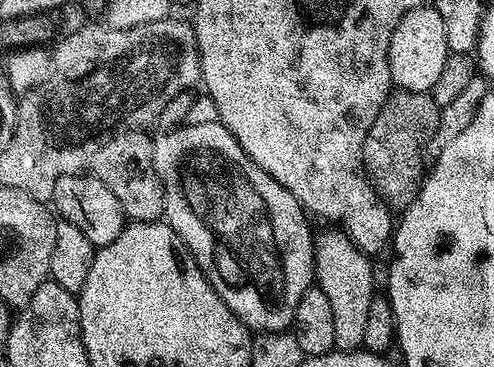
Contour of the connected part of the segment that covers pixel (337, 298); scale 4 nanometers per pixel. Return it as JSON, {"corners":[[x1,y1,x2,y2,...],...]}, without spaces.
{"corners":[[331,228,326,234,318,233,313,244,313,269,316,285,331,303,335,319,335,347,338,350,360,350,363,335,367,333,367,311,375,293,372,278,373,262,353,239,340,228]]}

